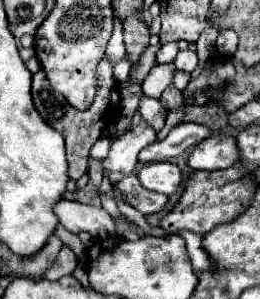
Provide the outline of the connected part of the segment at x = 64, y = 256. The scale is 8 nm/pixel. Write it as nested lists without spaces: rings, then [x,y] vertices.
[[[63,246],[61,248],[61,252],[59,252],[59,256],[57,256],[57,260],[55,260],[55,264],[51,266],[51,272],[47,272],[47,280],[55,280],[55,278],[63,278],[63,276],[71,276],[73,272],[75,272],[75,268],[77,268],[77,258],[75,258],[75,254],[67,248],[67,246]]]

